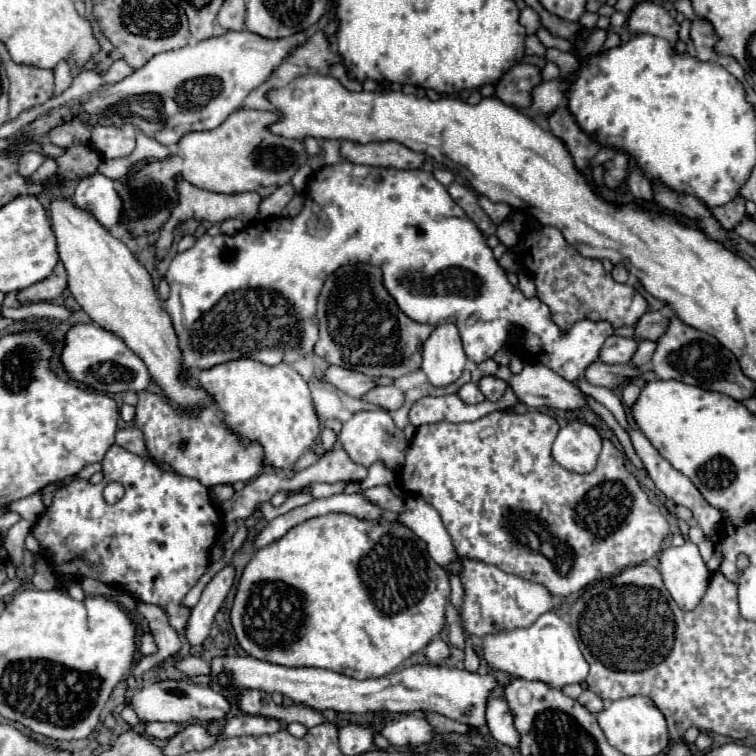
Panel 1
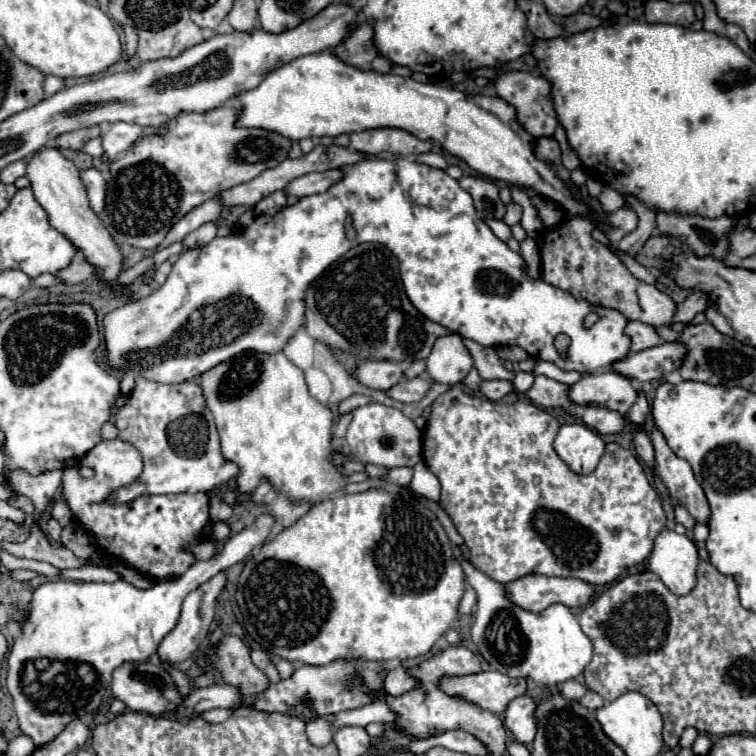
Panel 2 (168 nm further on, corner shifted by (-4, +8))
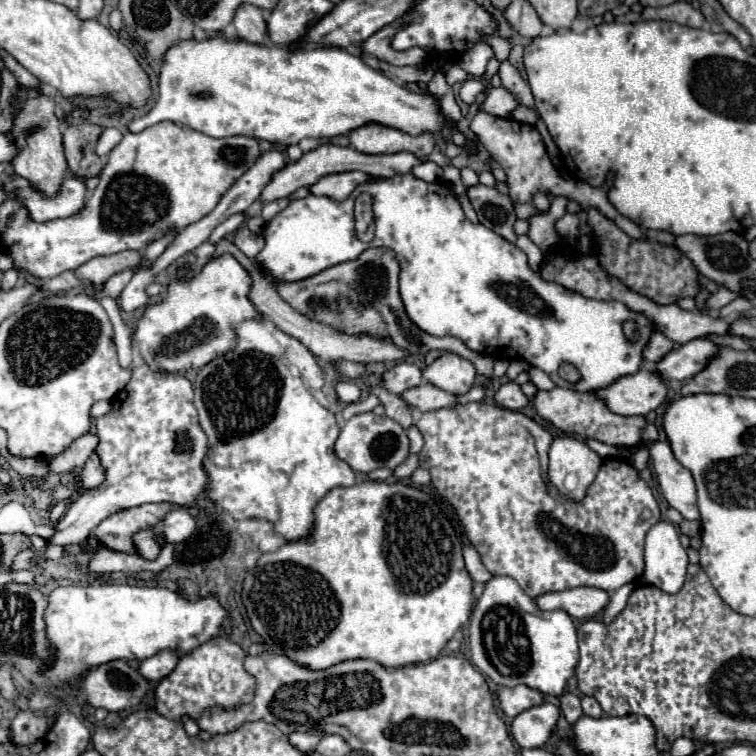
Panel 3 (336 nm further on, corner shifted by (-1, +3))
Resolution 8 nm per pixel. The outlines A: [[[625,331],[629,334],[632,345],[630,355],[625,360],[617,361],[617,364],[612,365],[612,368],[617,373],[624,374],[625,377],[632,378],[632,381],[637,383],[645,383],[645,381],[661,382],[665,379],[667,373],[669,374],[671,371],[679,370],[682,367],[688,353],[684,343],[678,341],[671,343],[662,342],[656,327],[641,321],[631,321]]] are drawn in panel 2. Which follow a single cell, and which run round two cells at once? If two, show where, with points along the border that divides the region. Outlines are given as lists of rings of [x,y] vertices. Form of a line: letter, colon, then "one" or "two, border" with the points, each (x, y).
A: two, border (662, 342), (655, 346), (630, 353)

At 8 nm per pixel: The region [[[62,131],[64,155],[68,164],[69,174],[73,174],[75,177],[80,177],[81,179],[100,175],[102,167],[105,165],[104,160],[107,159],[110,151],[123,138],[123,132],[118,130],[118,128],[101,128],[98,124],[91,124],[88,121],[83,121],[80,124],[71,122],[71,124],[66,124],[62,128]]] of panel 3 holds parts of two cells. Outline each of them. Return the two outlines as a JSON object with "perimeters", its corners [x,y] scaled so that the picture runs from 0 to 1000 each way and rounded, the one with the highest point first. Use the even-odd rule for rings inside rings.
{"perimeters":[[[[110,160],[87,164],[83,173],[85,205],[91,230],[116,237],[132,231],[139,216],[127,205],[126,197],[136,169],[130,164]]],[[[136,169],[135,177],[127,192],[127,205],[130,205],[132,210],[140,212],[146,200],[161,187],[161,176],[163,175],[156,172],[156,169]]]]}

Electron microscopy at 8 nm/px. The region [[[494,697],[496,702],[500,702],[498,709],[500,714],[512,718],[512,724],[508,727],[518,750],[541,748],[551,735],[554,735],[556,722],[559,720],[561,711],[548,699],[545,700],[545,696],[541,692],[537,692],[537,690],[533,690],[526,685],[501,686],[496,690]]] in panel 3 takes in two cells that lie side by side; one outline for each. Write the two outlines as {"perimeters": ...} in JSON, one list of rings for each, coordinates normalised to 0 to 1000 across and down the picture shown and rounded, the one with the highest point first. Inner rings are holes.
{"perimeters":[[[[696,906],[659,909],[653,922],[656,929],[661,929],[659,938],[661,944],[677,951],[693,939],[718,931],[721,926],[721,921],[716,915],[710,915],[710,913]]],[[[725,925],[683,946],[672,962],[685,992],[716,989],[733,972],[739,946],[739,935]]]]}

